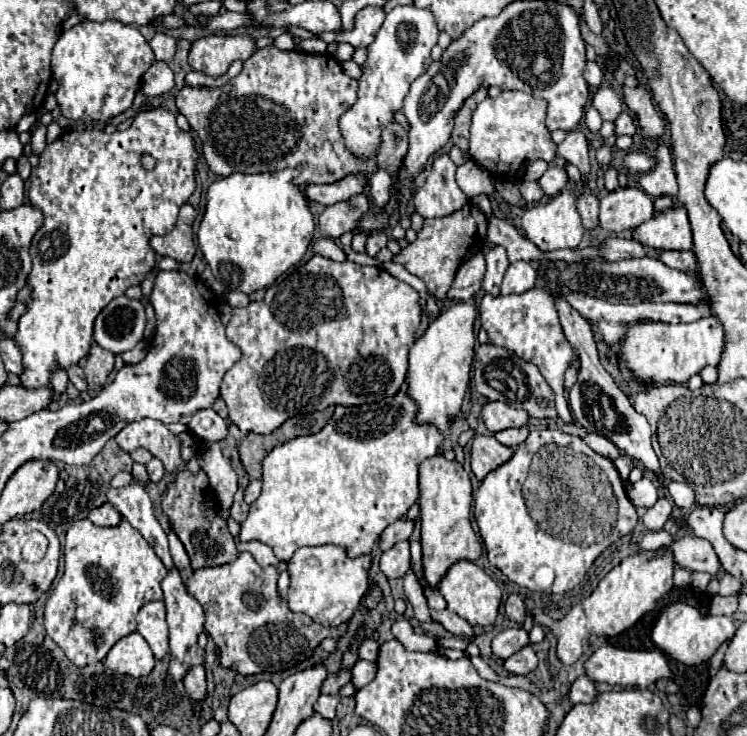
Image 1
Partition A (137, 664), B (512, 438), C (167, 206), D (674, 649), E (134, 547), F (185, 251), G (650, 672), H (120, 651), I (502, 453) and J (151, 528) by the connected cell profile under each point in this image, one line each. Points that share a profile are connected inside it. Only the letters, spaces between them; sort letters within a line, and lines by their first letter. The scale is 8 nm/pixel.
A H
B
C
D
E
F
G
I
J

